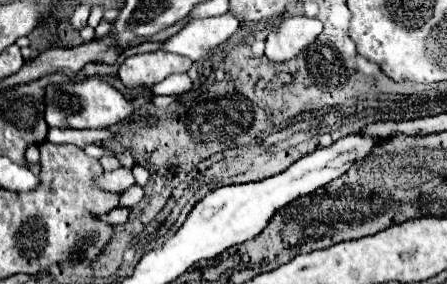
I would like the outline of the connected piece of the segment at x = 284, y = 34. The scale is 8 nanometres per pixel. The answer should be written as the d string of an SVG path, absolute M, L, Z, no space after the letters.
M291 16L267 34L265 56L273 62L285 62L307 48L323 30L321 20L309 16Z

